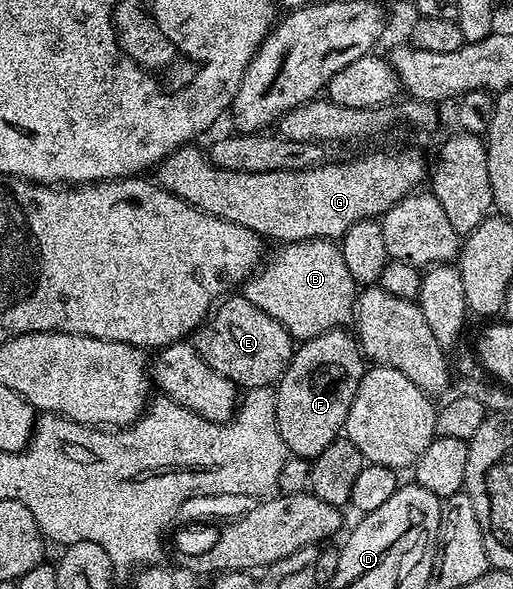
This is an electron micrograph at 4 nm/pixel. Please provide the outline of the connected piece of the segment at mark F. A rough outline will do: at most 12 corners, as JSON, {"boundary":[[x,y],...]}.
{"boundary":[[345,329],[304,340],[278,380],[286,450],[344,430],[365,372]]}

